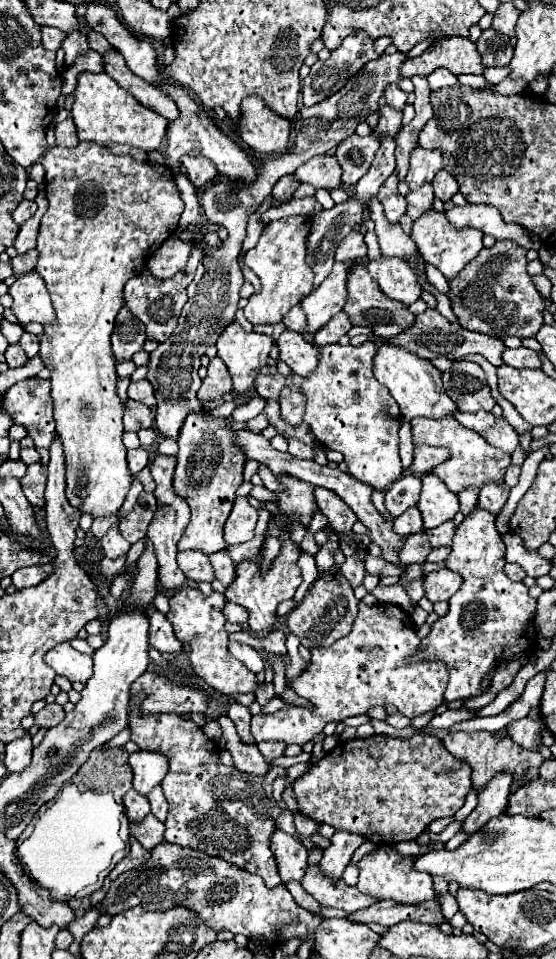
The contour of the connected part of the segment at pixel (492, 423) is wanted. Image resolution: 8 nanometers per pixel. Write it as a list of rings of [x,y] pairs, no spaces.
[[[456,411],[456,419],[460,421],[460,425],[480,433],[488,445],[498,447],[504,453],[514,453],[520,443],[516,431],[502,417],[494,417],[492,413],[478,411],[478,413],[468,415],[468,413]]]

